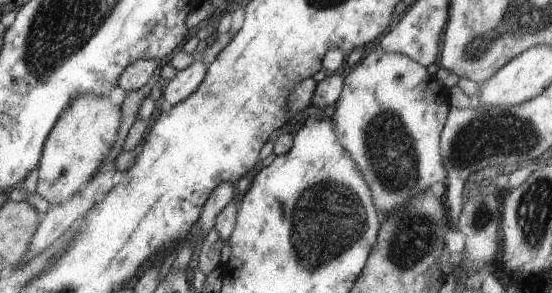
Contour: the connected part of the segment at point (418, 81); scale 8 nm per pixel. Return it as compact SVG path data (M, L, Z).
M372 46L344 78L344 85L336 101L336 113L332 115L336 135L344 151L348 151L362 177L368 181L373 191L374 205L382 213L400 209L412 201L424 189L442 181L446 177L445 162L441 152L441 134L444 133L446 115L449 115L446 91L430 77L423 65L410 56L384 51Z

